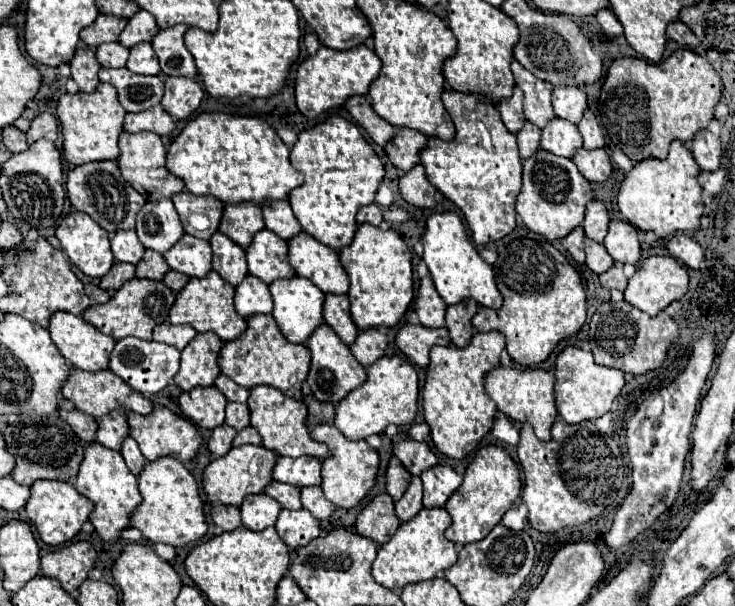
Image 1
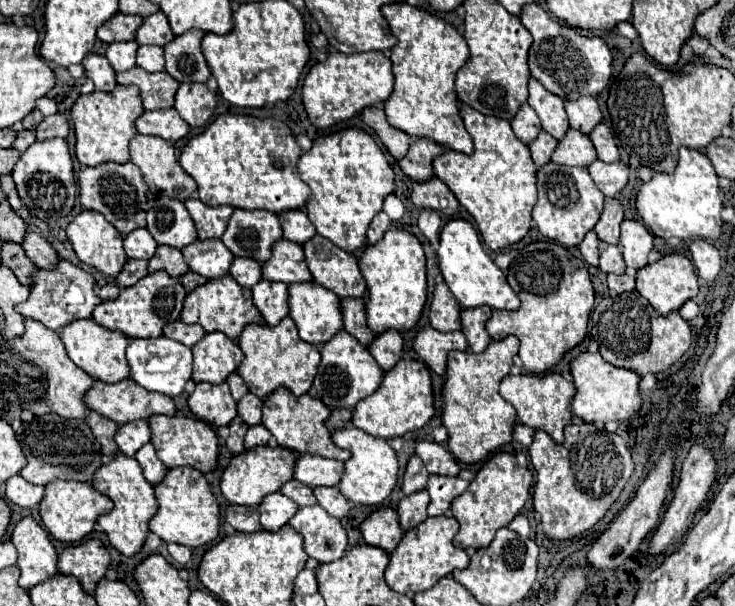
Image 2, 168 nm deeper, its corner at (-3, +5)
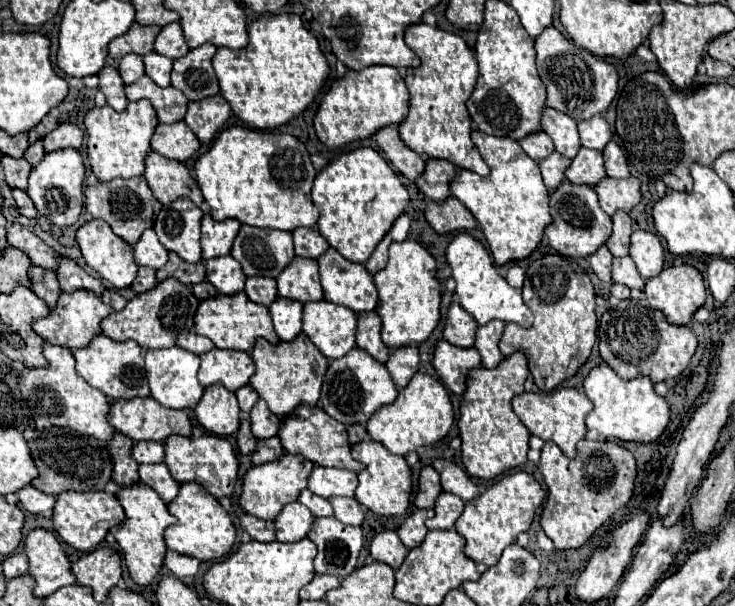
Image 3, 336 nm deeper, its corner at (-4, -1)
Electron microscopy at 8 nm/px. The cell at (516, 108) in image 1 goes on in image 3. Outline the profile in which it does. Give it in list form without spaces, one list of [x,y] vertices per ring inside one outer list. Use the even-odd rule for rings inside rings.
[[[544,132],[530,134],[528,138],[520,140],[520,146],[524,148],[524,152],[526,152],[534,162],[542,162],[544,158],[548,158],[548,156],[554,152],[554,144],[552,144],[550,136],[546,136]]]

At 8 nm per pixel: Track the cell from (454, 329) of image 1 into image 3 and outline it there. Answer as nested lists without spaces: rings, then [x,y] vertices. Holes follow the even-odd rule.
[[[498,320],[488,322],[486,326],[478,328],[476,348],[482,356],[482,366],[484,368],[494,368],[504,360],[502,352],[498,350],[498,342],[500,342],[502,332],[504,332],[504,322],[498,322]]]

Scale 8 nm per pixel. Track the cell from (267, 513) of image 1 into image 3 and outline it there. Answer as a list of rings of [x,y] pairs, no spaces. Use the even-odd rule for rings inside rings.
[[[292,502],[284,506],[284,510],[276,516],[276,540],[280,542],[300,542],[308,536],[310,526],[314,524],[314,516],[300,502]]]

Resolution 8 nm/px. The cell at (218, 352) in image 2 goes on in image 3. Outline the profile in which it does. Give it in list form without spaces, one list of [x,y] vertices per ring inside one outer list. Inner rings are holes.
[[[214,348],[208,354],[202,354],[200,360],[202,360],[200,370],[198,370],[200,384],[210,386],[210,384],[220,382],[232,392],[246,386],[256,370],[250,354],[240,352],[240,350]]]

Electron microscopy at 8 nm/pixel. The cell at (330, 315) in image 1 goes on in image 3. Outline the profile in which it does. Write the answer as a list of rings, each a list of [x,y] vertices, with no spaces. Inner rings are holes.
[[[376,312],[358,314],[358,332],[356,332],[358,348],[366,350],[374,360],[384,364],[390,356],[390,348],[382,342],[380,328],[382,328],[382,320],[378,318]]]

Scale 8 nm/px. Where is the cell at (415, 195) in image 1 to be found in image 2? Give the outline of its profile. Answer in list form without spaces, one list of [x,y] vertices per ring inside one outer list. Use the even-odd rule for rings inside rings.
[[[437,176],[425,182],[413,182],[411,200],[417,208],[433,208],[445,216],[453,216],[459,206],[455,194]]]

